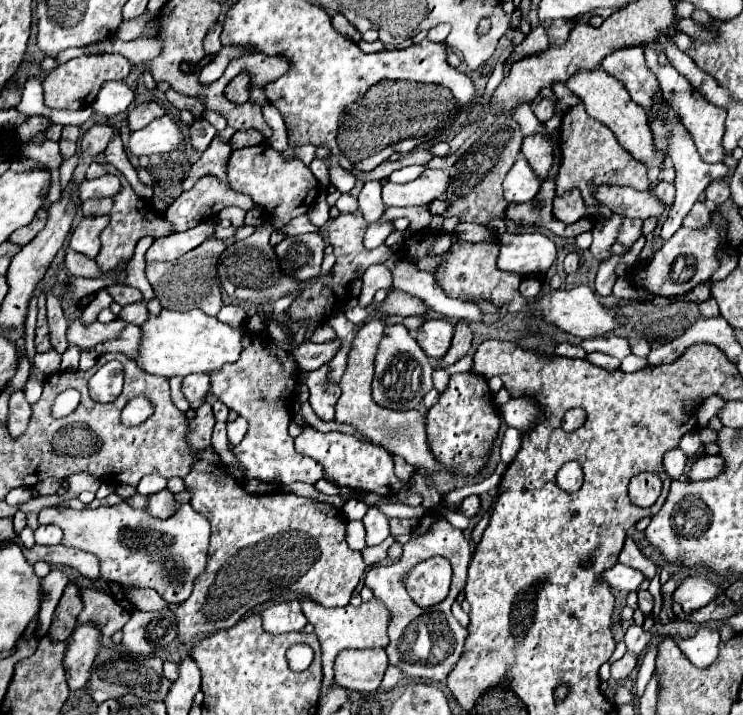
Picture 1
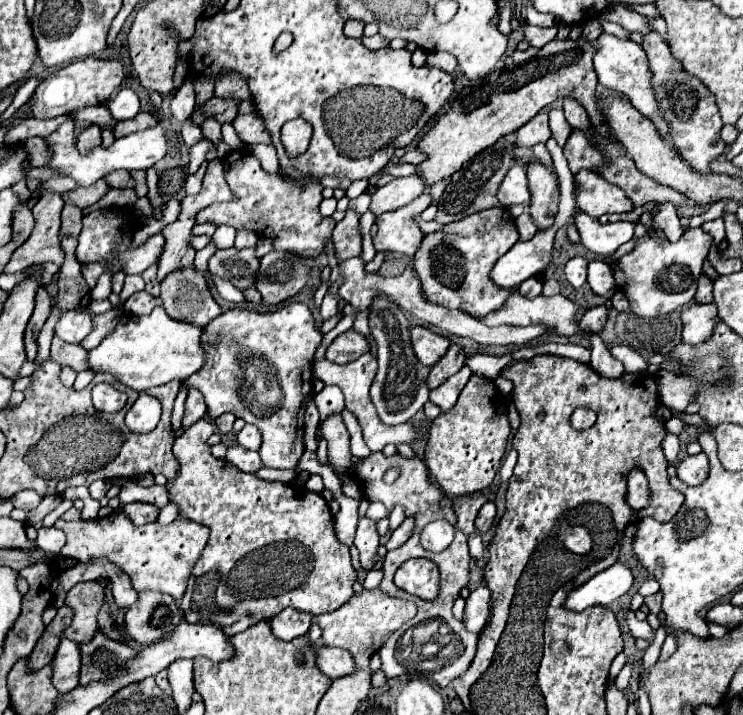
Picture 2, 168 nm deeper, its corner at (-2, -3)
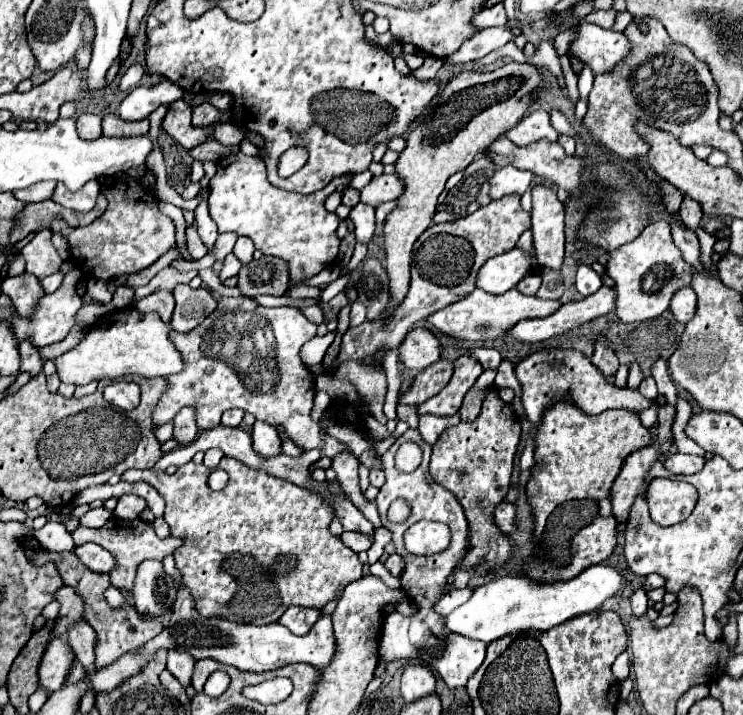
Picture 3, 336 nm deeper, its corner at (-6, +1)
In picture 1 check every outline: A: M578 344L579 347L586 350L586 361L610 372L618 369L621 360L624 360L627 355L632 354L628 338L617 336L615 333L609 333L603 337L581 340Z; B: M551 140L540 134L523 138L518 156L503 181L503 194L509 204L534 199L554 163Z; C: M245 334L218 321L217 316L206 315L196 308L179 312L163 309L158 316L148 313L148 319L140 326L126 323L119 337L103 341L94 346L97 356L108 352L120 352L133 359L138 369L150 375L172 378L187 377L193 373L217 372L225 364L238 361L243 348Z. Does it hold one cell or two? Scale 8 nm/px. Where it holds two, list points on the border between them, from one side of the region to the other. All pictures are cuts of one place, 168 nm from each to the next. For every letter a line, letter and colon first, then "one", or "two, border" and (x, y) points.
A: two, border (587, 354), (599, 351), (620, 360)
B: two, border (520, 155), (531, 168), (542, 181)
C: two, border (139, 326), (141, 336), (137, 354), (133, 359)

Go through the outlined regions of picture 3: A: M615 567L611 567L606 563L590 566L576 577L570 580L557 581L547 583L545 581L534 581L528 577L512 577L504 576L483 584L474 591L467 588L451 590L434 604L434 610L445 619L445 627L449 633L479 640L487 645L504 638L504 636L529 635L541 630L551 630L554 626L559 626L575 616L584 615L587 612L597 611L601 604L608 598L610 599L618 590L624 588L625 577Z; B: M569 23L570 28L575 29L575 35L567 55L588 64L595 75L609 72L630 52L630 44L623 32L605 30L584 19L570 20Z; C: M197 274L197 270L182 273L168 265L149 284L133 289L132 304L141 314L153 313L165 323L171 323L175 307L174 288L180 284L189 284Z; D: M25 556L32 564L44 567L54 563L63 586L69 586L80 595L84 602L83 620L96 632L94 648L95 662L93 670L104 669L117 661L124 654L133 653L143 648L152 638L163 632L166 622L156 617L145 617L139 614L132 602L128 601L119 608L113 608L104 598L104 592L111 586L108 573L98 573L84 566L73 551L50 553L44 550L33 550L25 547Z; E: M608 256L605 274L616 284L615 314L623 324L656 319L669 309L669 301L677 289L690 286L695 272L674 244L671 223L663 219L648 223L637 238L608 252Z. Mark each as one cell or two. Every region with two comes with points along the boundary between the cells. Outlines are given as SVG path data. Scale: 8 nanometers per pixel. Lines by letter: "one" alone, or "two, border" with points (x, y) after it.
A: two, border (473, 591), (463, 603), (458, 605), (444, 618)
B: one
C: two, border (172, 291), (157, 289), (134, 304)
D: one
E: one

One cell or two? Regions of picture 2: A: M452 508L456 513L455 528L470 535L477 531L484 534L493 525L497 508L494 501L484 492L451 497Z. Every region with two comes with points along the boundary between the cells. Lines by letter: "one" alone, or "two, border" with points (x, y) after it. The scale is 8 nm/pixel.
A: two, border (490, 500), (486, 501), (479, 508), (473, 519), (476, 530)

